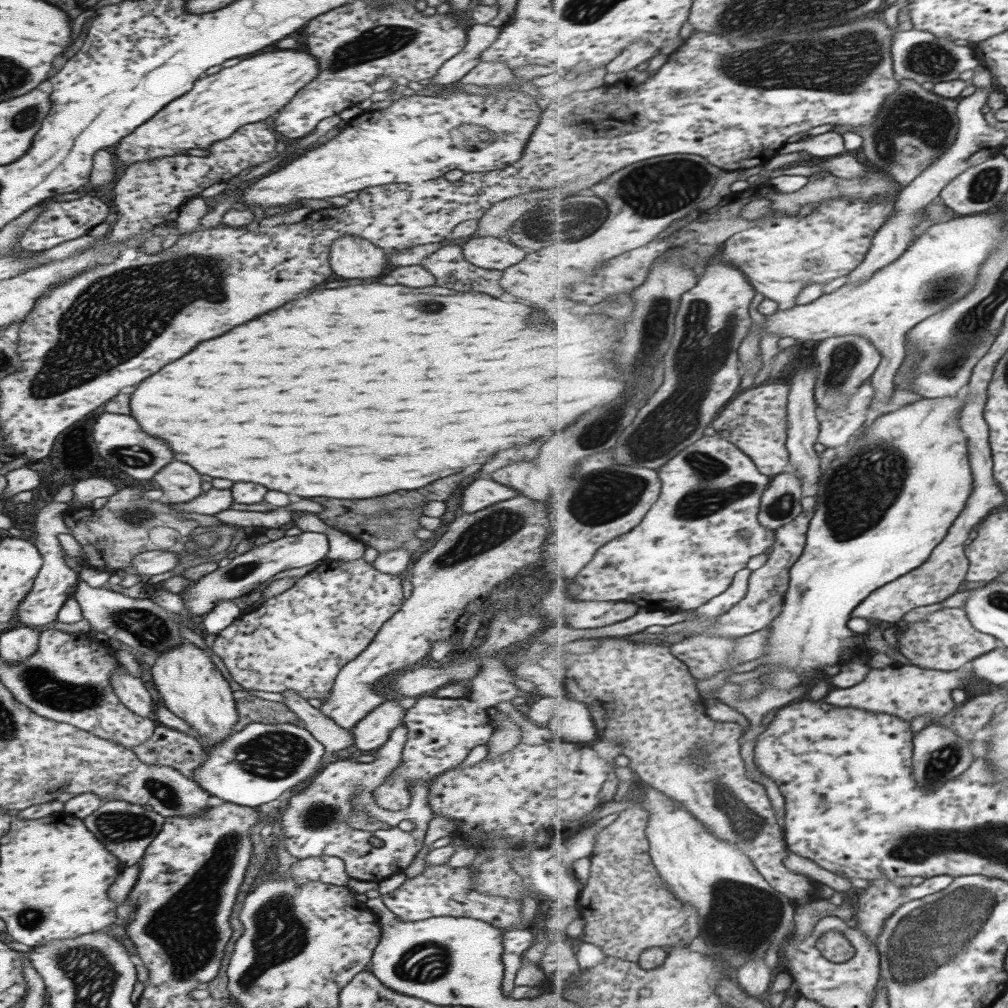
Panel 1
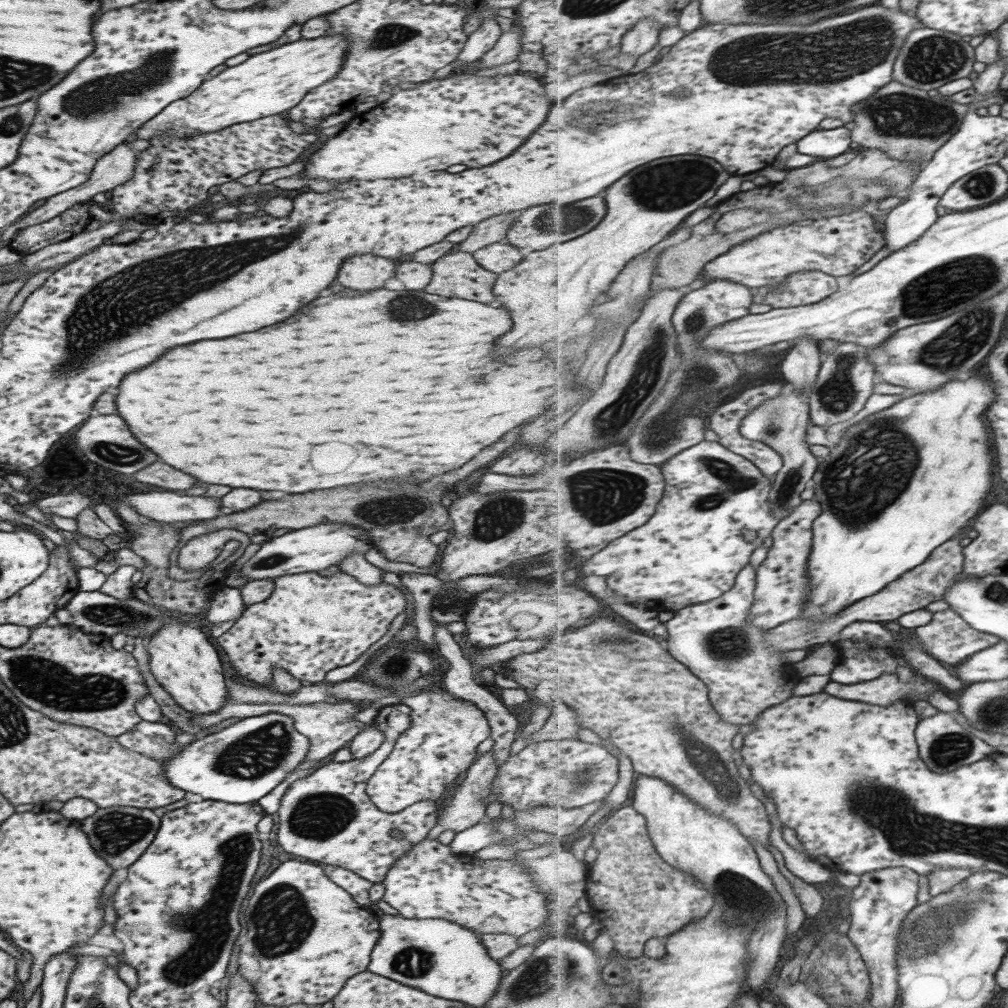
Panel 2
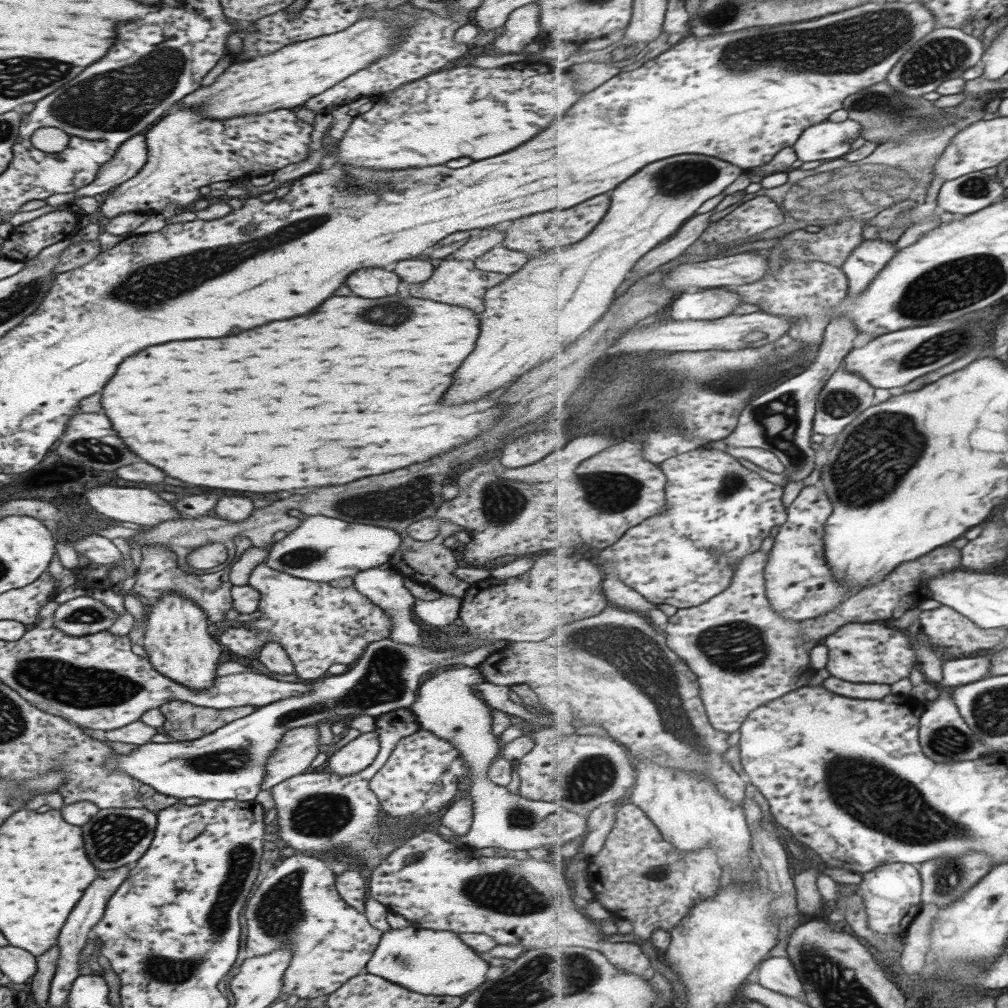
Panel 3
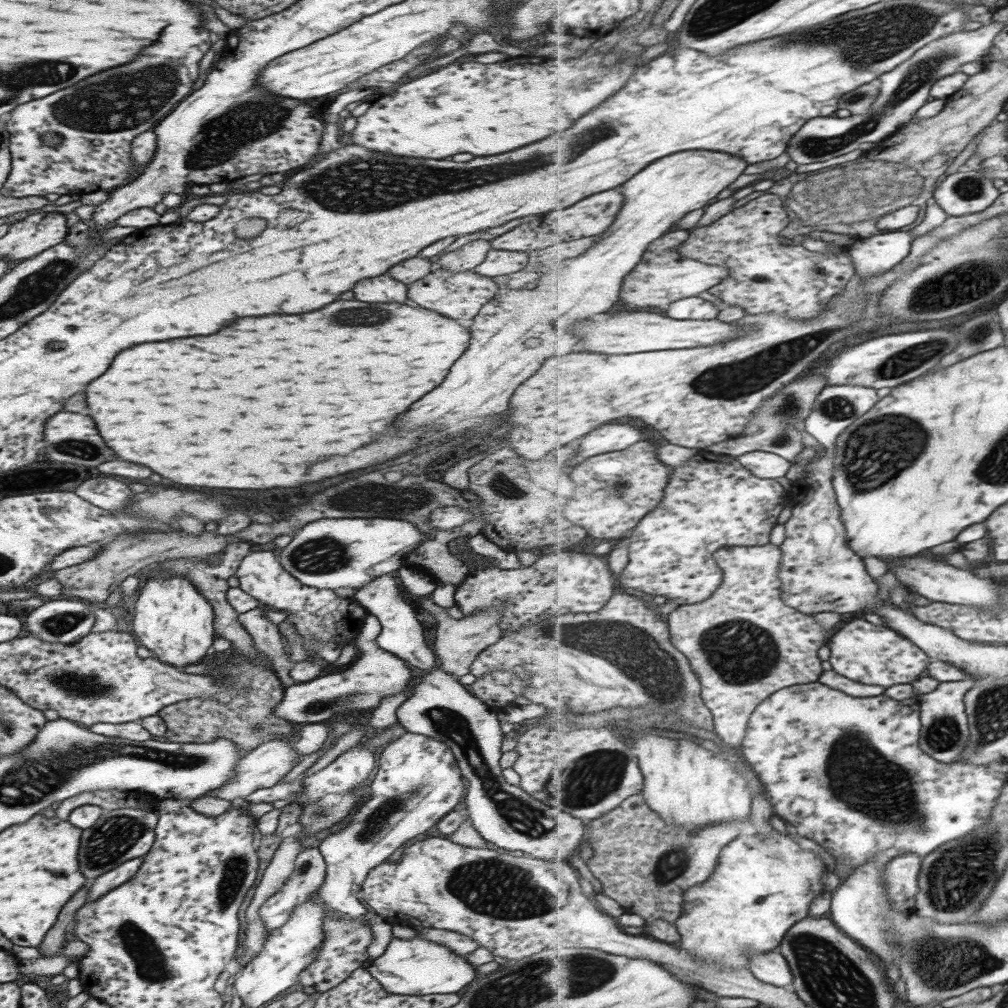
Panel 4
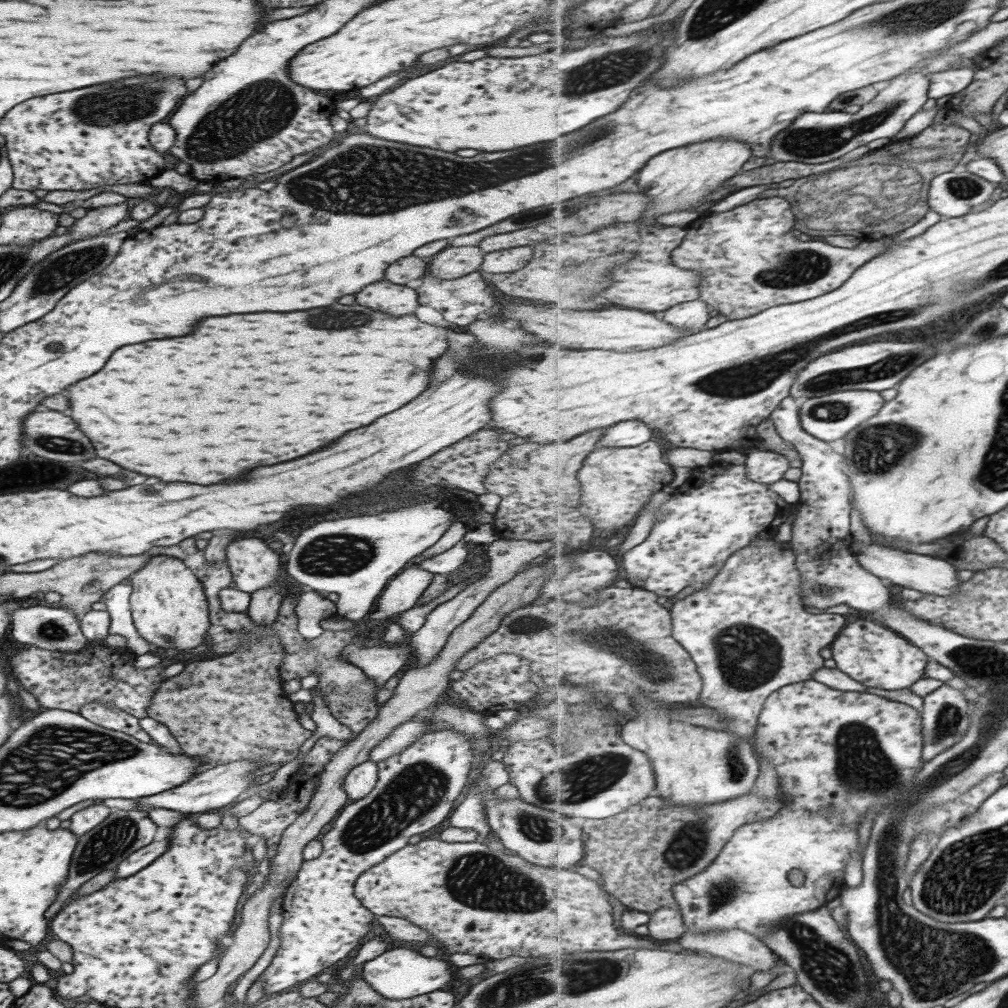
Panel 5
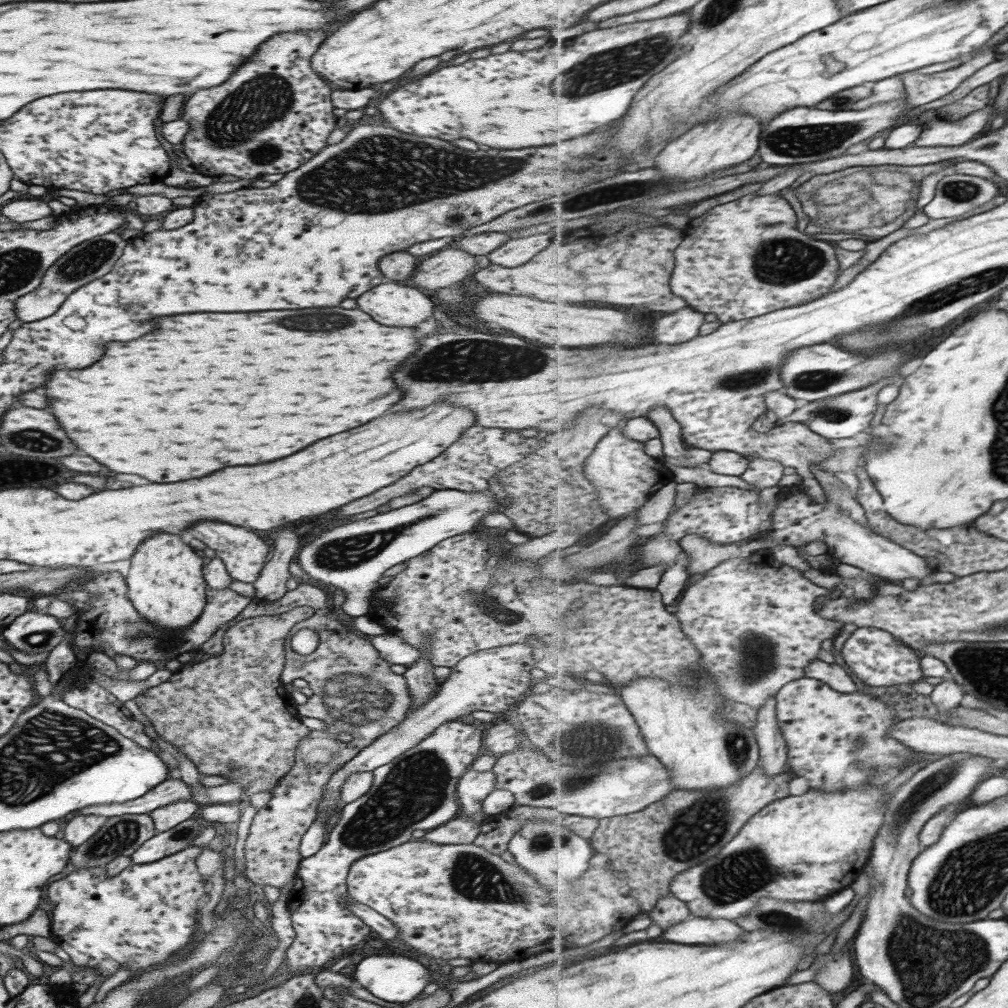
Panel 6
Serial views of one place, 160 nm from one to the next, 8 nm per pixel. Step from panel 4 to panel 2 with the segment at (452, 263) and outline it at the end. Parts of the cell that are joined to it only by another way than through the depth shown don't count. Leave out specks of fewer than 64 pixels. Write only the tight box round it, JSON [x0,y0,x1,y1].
[454,211,520,252]

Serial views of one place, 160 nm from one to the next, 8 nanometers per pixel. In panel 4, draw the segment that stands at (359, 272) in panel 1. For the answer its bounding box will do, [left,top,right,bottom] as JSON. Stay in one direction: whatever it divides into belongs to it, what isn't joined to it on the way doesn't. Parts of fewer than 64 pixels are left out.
[353,276,406,302]

